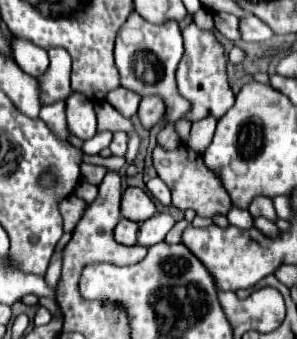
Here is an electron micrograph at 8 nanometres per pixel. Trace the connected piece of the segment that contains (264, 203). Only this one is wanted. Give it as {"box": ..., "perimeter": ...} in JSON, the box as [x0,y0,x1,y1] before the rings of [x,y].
{"box":[249,196,277,222],"perimeter":[[[259,196],[259,198],[255,198],[255,200],[251,202],[249,214],[251,214],[253,218],[263,216],[263,218],[267,218],[267,220],[271,220],[271,222],[277,222],[277,214],[275,214],[275,208],[273,208],[273,200],[271,200],[271,198],[265,198],[265,196]]]}

